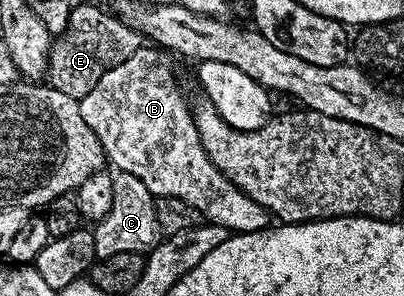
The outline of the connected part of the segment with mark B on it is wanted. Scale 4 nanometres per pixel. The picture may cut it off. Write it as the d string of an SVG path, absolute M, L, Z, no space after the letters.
M143 45L128 61L116 65L91 91L80 100L80 117L88 121L88 129L96 133L100 145L106 150L109 166L114 171L132 173L132 177L140 177L144 185L156 197L180 197L180 201L188 201L201 213L203 220L212 222L218 227L225 227L227 232L267 230L268 213L259 203L252 201L241 189L208 157L204 145L198 136L194 124L191 104L186 103L180 88L174 84L174 75L168 64L162 60L163 52L150 45Z

